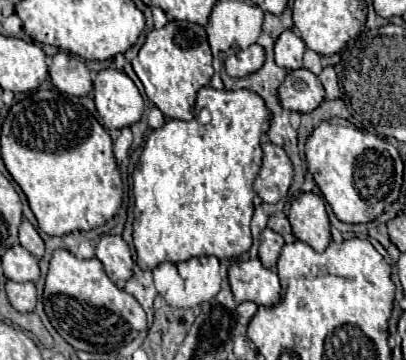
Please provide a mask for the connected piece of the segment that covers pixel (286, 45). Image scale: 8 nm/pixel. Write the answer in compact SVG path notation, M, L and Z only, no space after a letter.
M293 30L281 32L281 36L275 42L275 62L281 68L287 68L287 70L301 68L303 52L305 52L305 42Z

